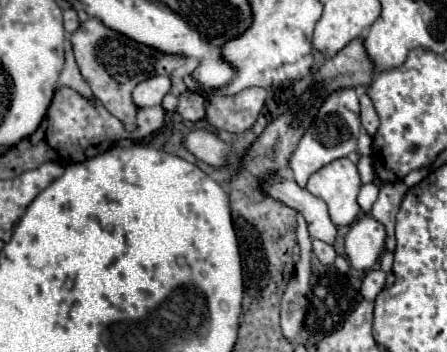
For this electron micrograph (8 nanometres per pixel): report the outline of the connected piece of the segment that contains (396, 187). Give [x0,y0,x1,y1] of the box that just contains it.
[370,183,408,251]

